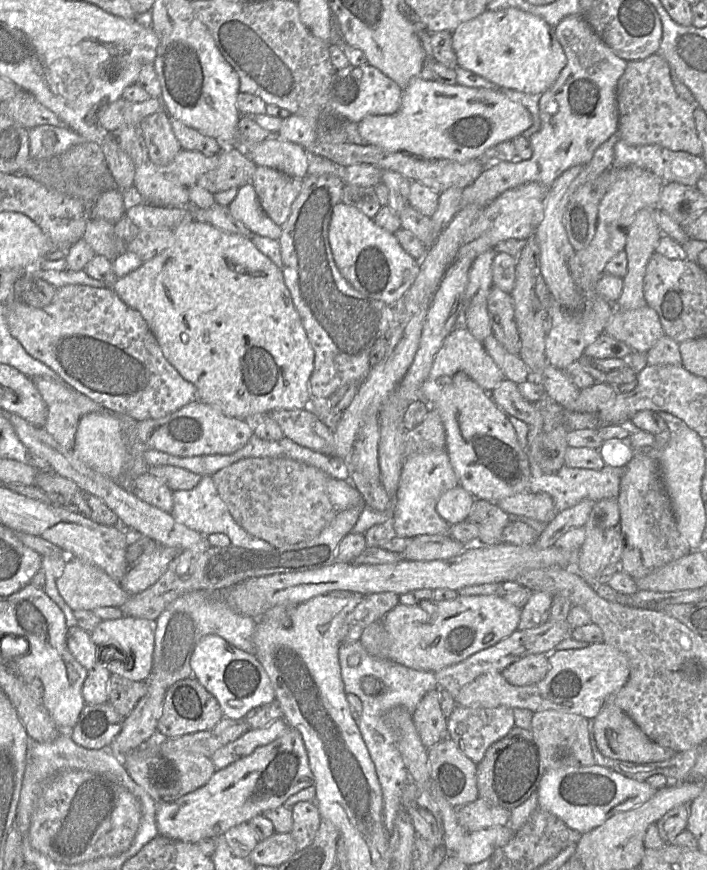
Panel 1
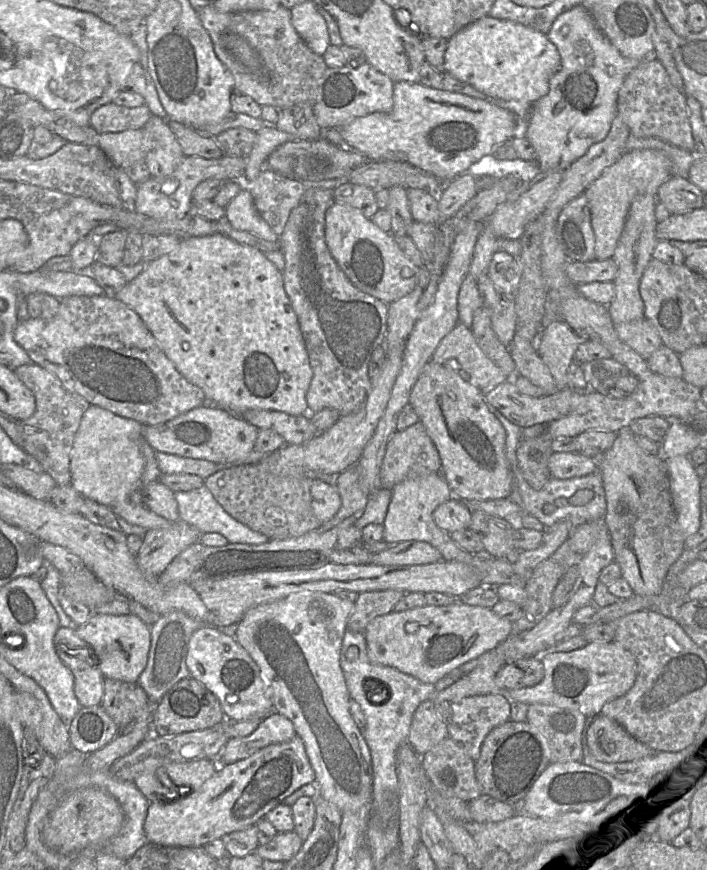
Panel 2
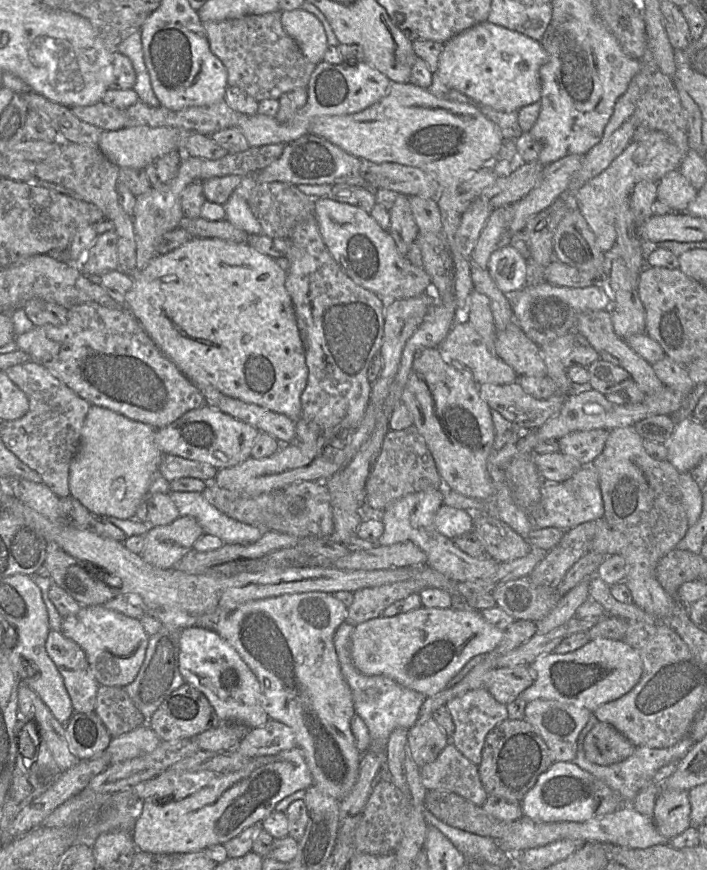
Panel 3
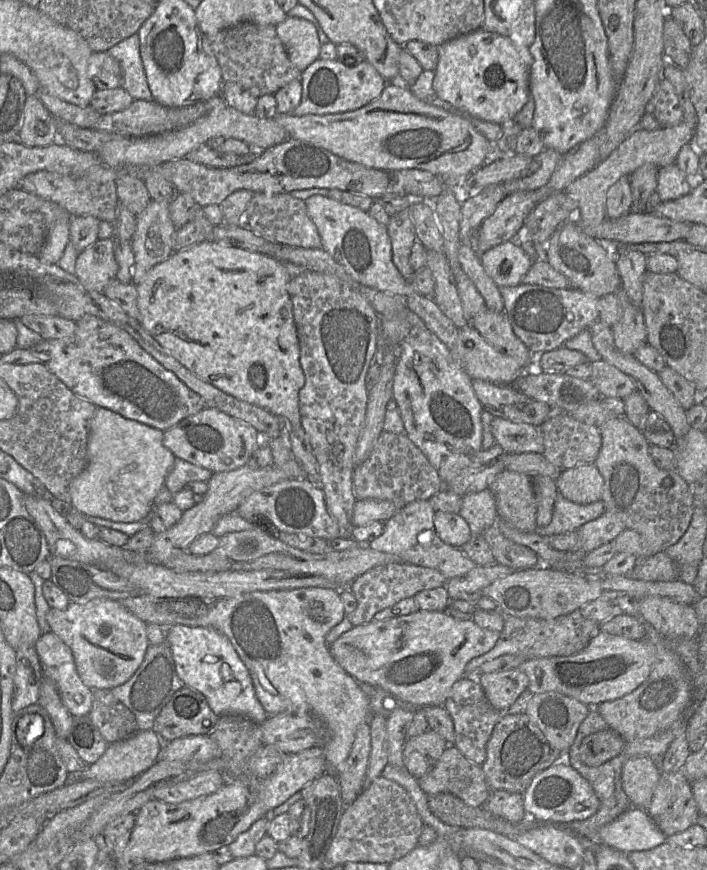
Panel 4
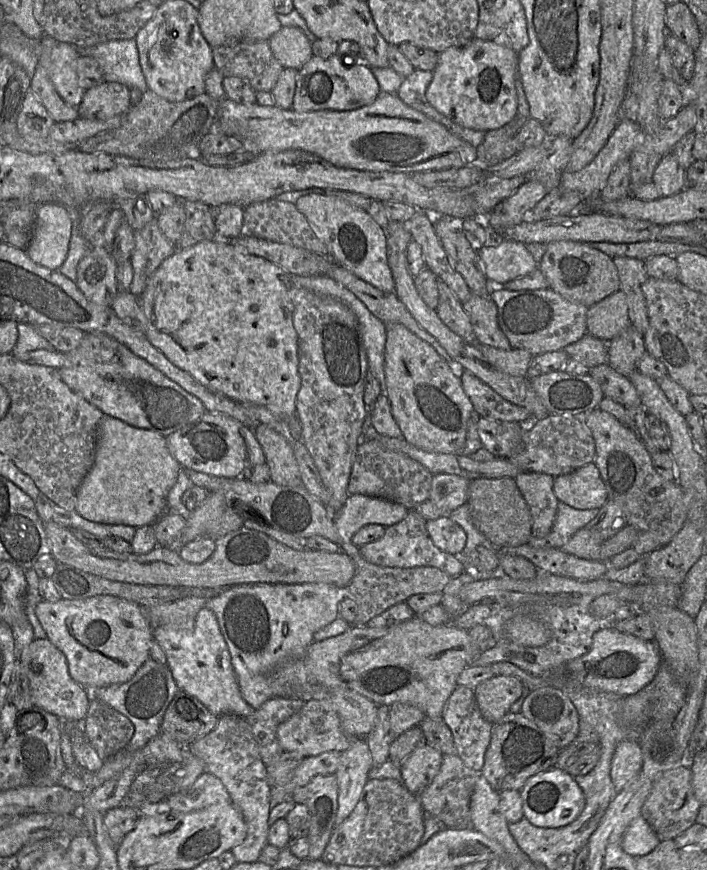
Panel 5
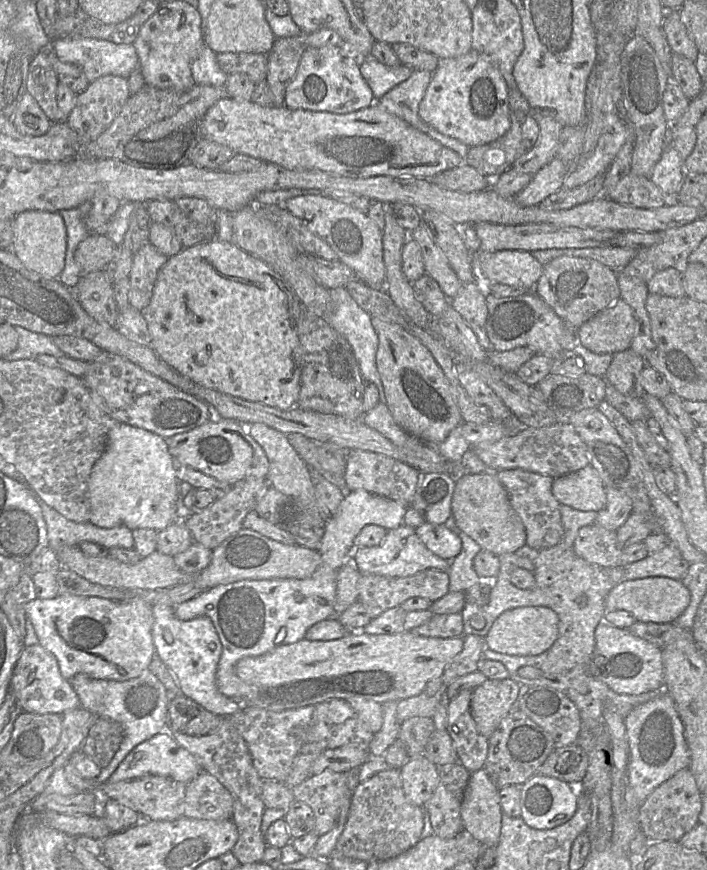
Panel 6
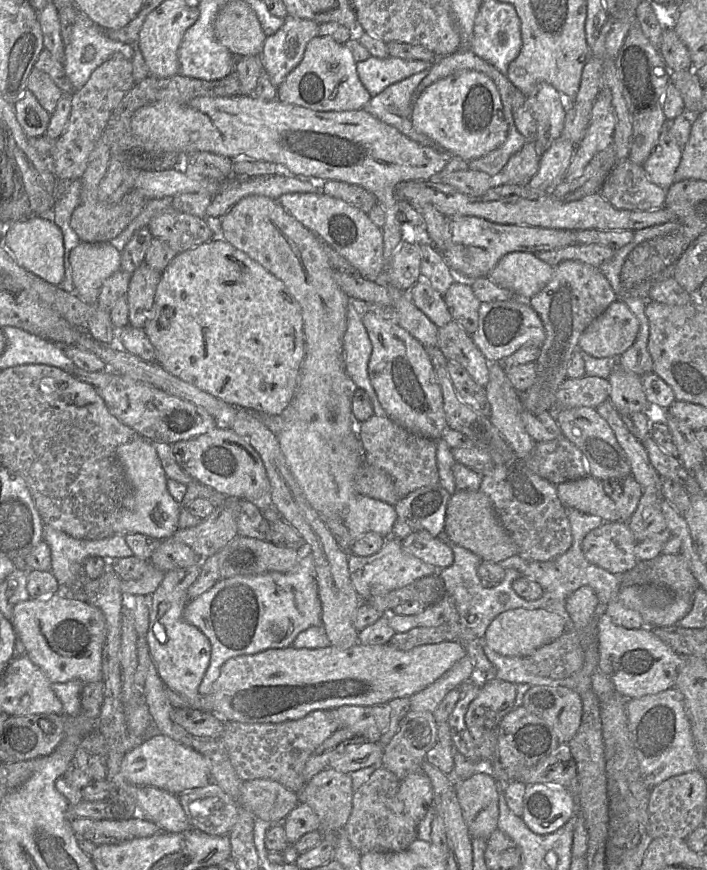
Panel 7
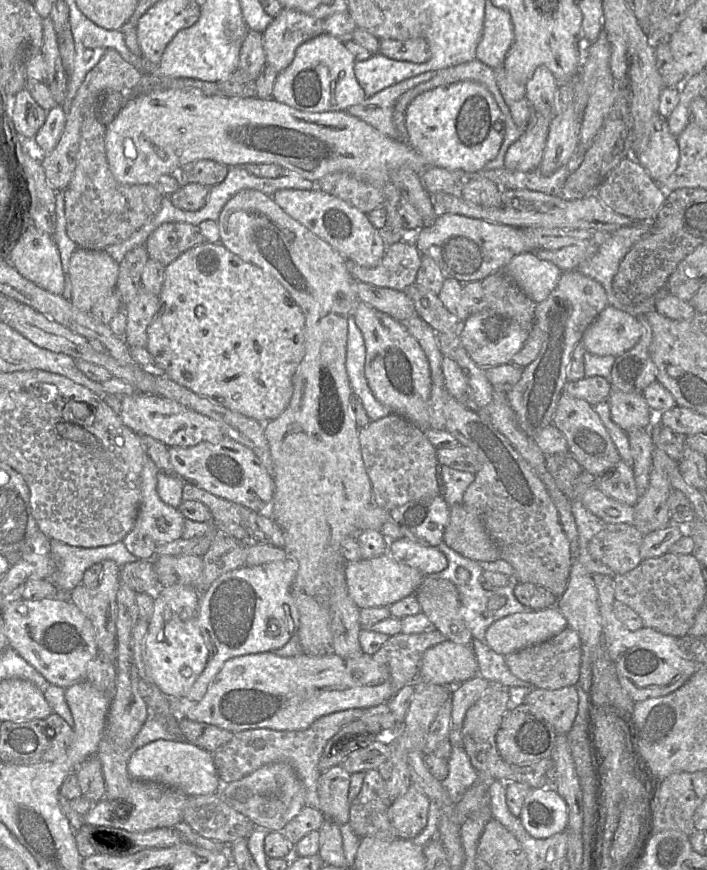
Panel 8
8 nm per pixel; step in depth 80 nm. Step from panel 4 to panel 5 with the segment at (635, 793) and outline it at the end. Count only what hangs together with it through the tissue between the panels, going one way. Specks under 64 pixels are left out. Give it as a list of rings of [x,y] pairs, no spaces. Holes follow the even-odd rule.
[[[636,739],[618,743],[611,763],[611,778],[617,791],[639,774],[642,768],[642,751]]]

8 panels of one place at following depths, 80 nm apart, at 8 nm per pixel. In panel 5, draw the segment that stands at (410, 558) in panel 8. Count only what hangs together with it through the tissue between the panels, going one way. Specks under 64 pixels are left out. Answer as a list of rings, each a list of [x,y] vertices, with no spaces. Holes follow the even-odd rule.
[[[443,515],[436,519],[428,520],[426,528],[436,547],[443,552],[460,555],[467,542],[465,530],[450,516]]]

